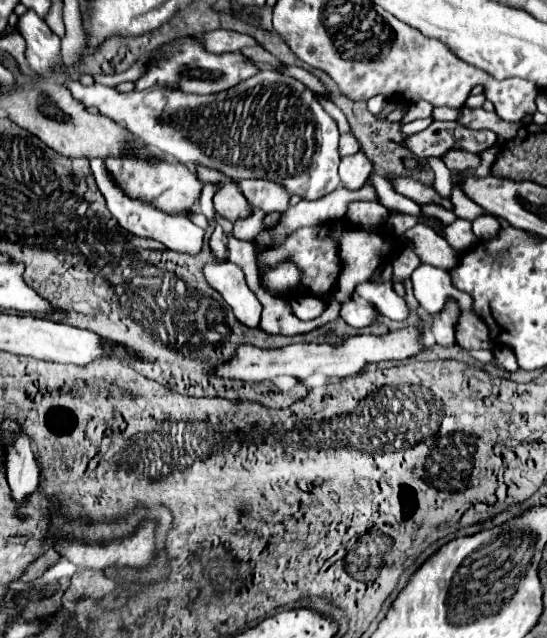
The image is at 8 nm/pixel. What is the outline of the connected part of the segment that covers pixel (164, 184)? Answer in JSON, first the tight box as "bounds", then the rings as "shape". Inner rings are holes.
{"bounds":[104,156,202,214],"shape":[[[124,156],[124,158],[108,158],[108,160],[104,160],[104,164],[106,164],[108,172],[116,178],[116,182],[120,182],[120,186],[132,198],[152,202],[156,208],[160,208],[164,212],[180,214],[180,212],[188,210],[200,198],[200,192],[202,192],[202,184],[198,182],[196,174],[182,162],[172,162],[172,160],[156,162],[156,158]]]}

